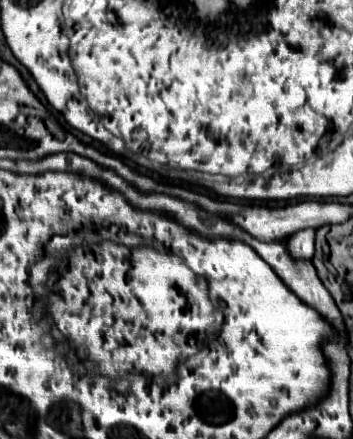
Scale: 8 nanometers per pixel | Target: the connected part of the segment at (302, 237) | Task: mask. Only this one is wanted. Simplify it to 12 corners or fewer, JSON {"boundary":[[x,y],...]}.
{"boundary":[[304,229],[288,239],[292,257],[312,261],[314,229]]}

